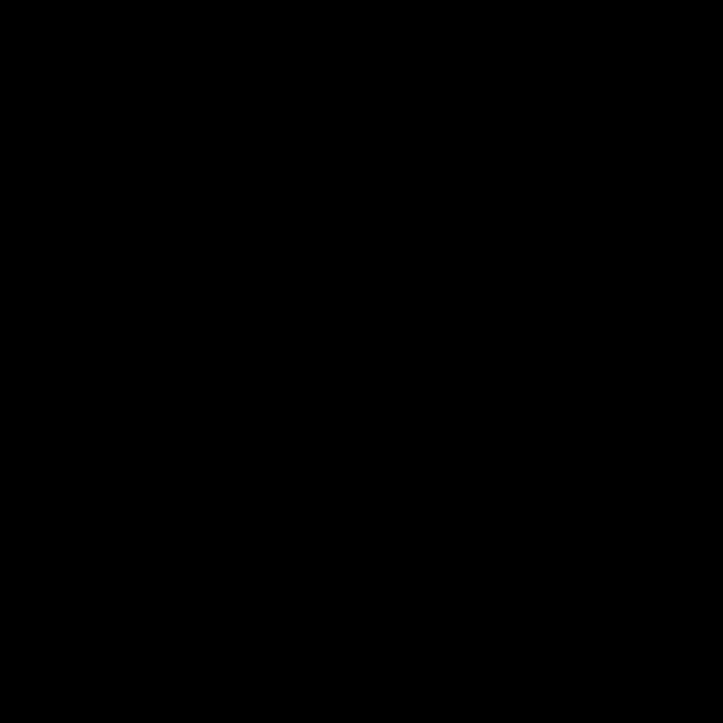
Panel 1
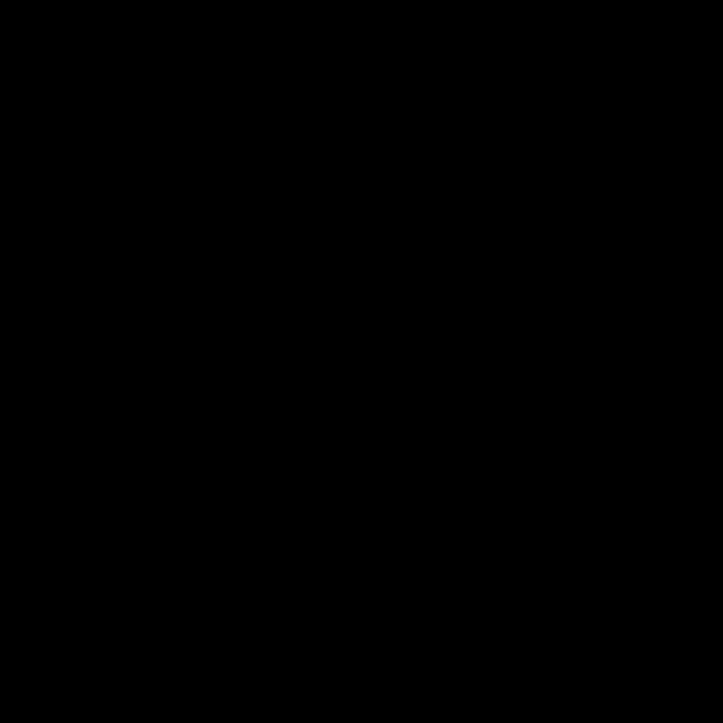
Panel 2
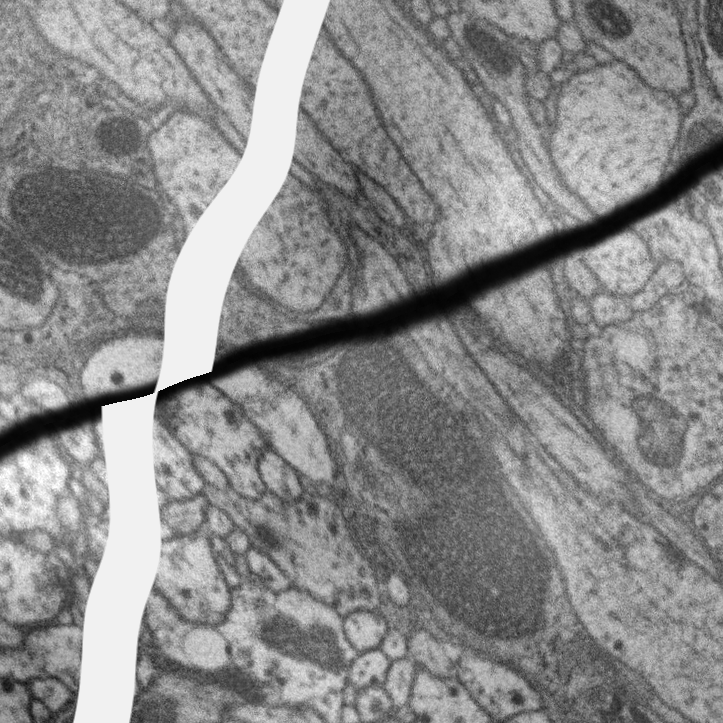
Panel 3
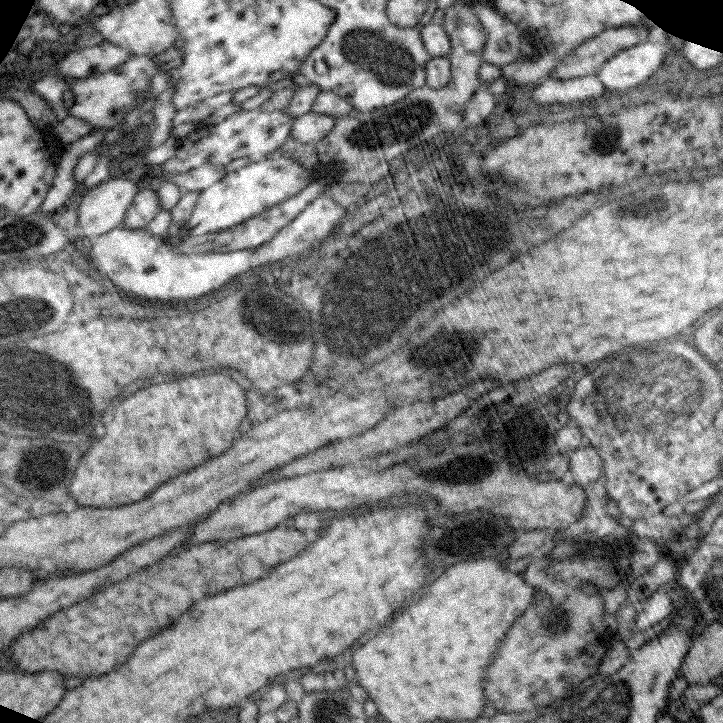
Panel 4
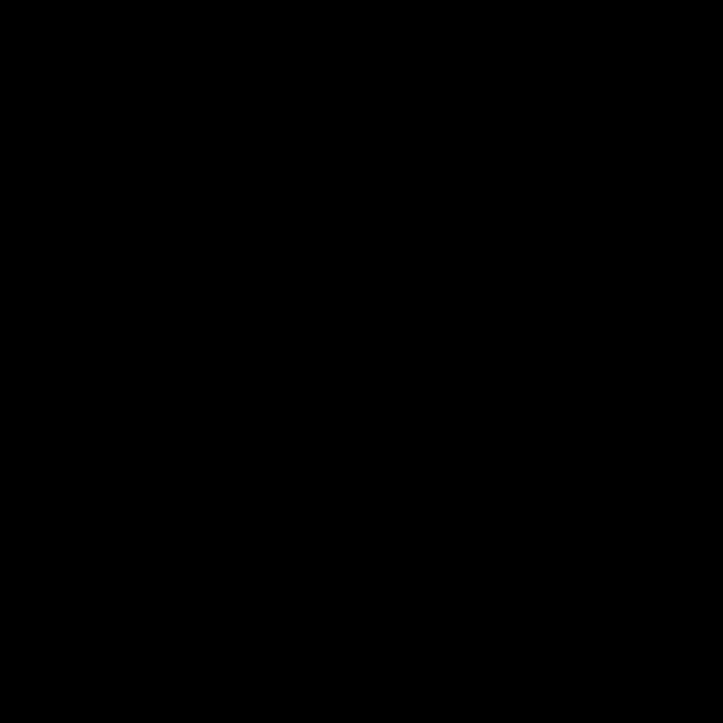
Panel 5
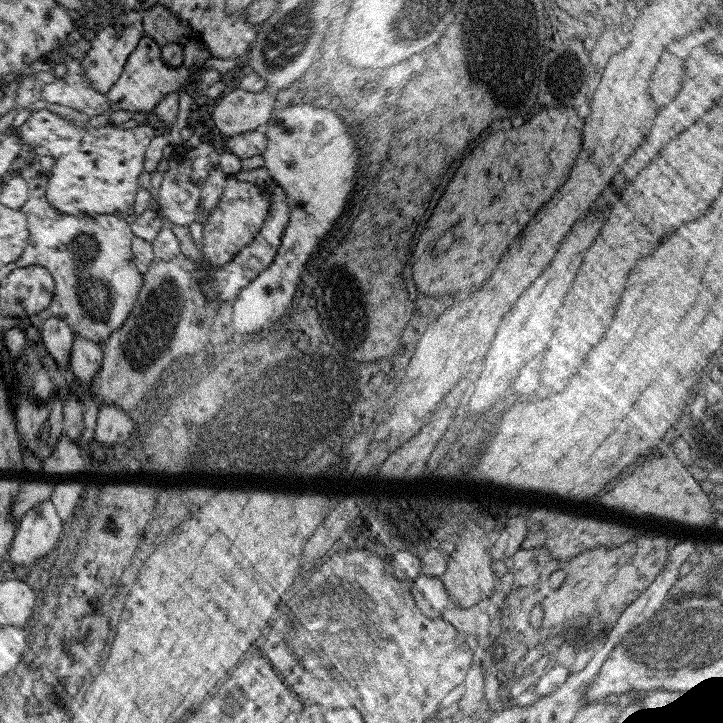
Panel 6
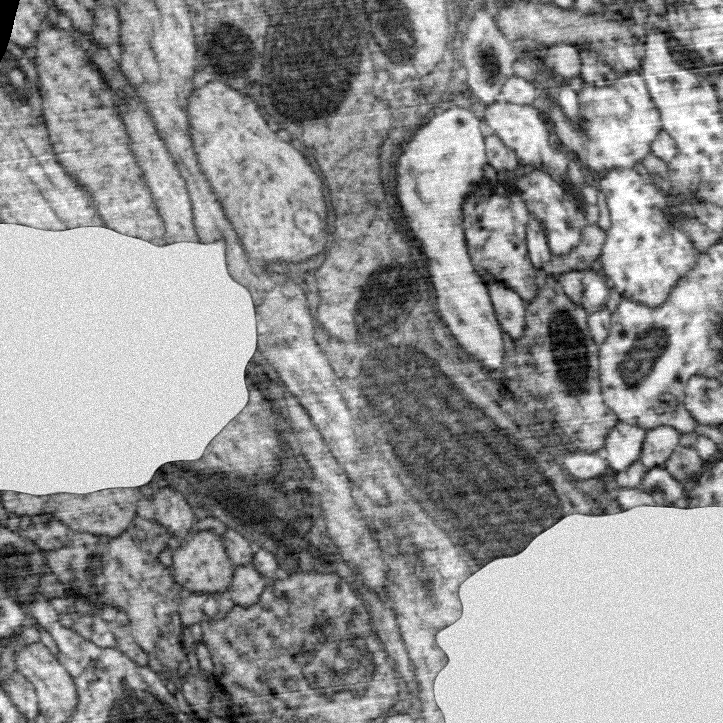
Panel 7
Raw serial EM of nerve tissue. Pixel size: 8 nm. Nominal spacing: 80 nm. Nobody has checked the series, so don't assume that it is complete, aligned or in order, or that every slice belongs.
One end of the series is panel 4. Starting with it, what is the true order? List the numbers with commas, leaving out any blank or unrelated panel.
4, 6, 7, 3

